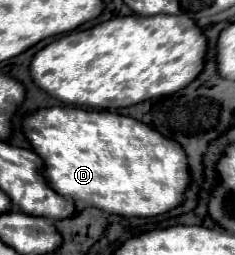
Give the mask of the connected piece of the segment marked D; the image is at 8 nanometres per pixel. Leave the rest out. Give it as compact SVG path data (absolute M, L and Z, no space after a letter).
M49 107L27 115L23 129L33 151L37 151L45 163L43 175L47 177L47 183L81 207L93 205L101 211L123 217L155 217L179 207L185 199L191 171L183 147L175 139L161 135L133 117L79 107Z

